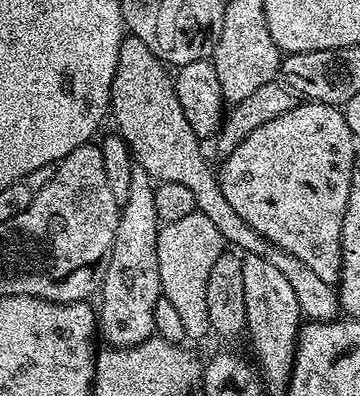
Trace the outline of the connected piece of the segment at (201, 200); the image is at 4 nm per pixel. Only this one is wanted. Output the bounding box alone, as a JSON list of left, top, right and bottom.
[110,34,342,324]

